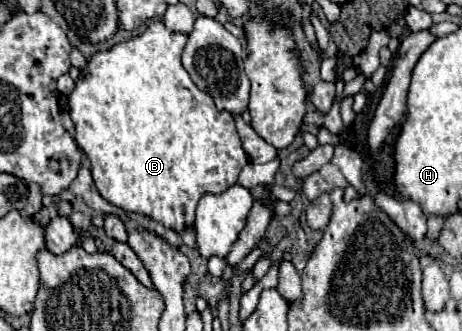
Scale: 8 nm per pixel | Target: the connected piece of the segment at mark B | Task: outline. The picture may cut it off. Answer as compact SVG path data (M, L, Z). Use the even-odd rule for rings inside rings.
M162 21L150 23L148 29L142 35L138 35L130 41L124 41L124 43L118 43L108 51L98 51L88 61L84 71L80 73L80 79L76 81L76 89L68 97L70 115L72 115L72 121L76 125L76 143L82 147L82 151L88 155L88 159L92 163L92 177L94 177L94 183L96 183L96 189L100 191L100 195L106 201L110 201L112 205L118 205L124 211L132 211L132 213L138 213L138 215L146 215L154 221L160 221L166 229L174 229L176 233L182 233L186 227L194 227L194 209L198 205L198 199L204 193L222 193L228 187L232 187L238 181L238 175L240 175L242 167L248 163L248 155L242 149L242 141L238 137L234 117L228 111L218 111L216 105L212 103L212 97L204 95L194 85L194 81L190 79L186 69L182 67L180 55L182 55L182 49L186 45L186 39L188 39L186 35L172 35L162 25Z

